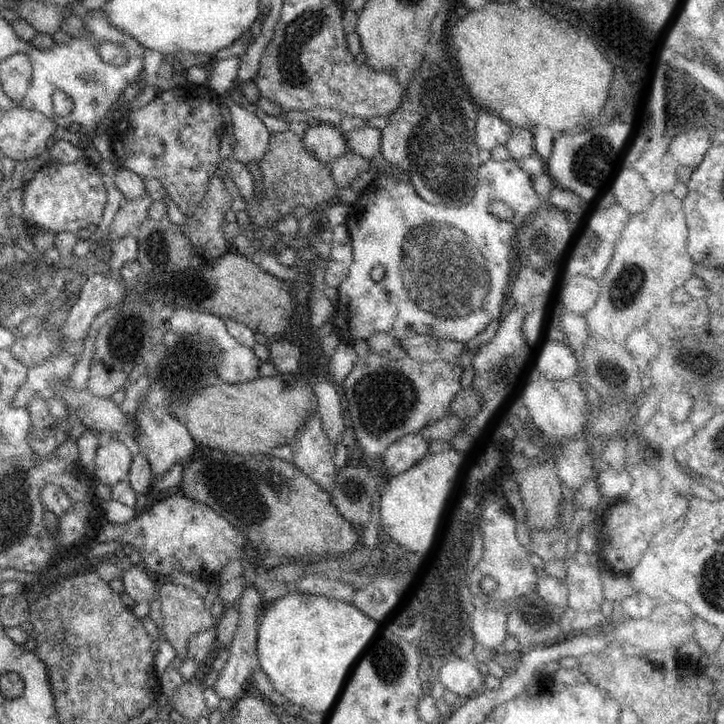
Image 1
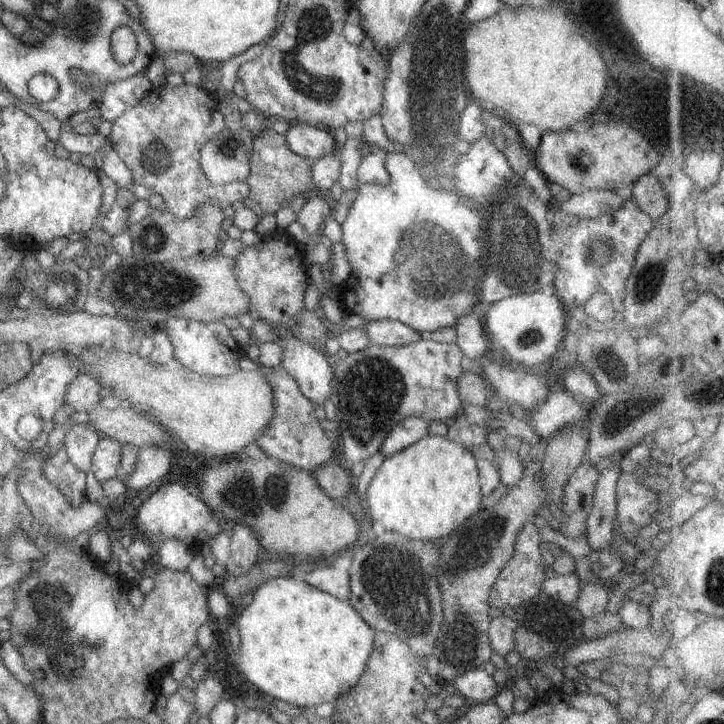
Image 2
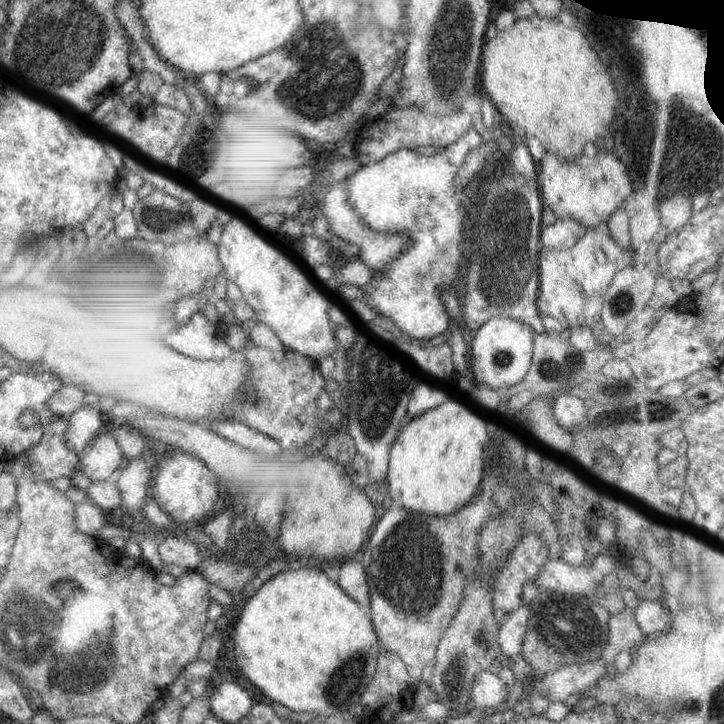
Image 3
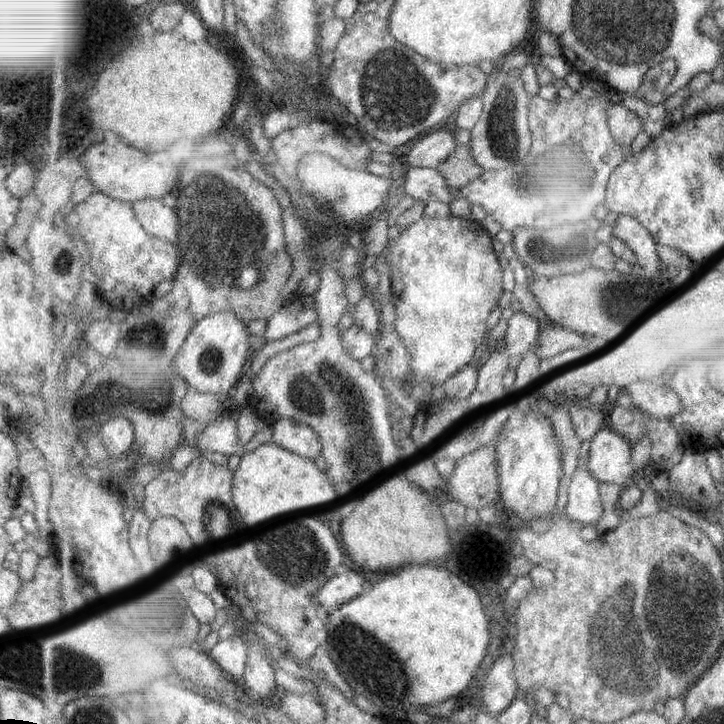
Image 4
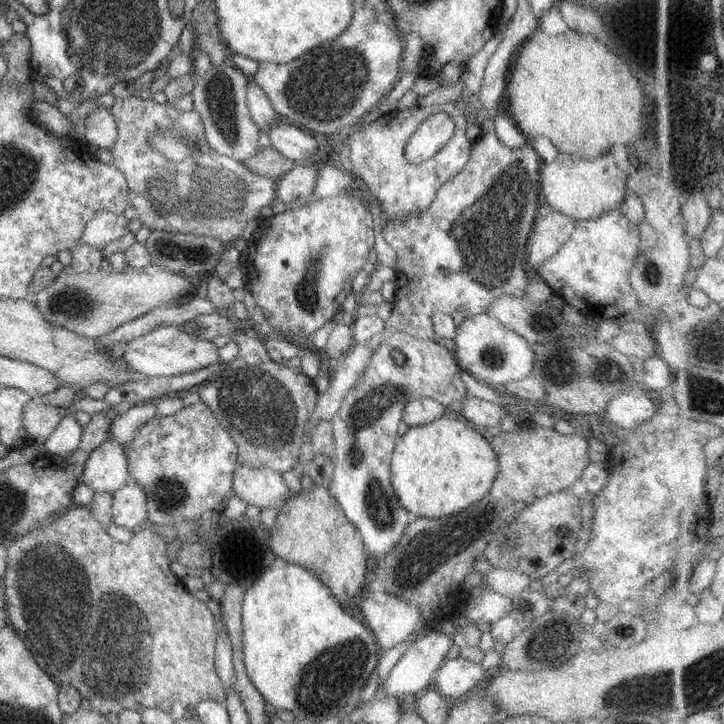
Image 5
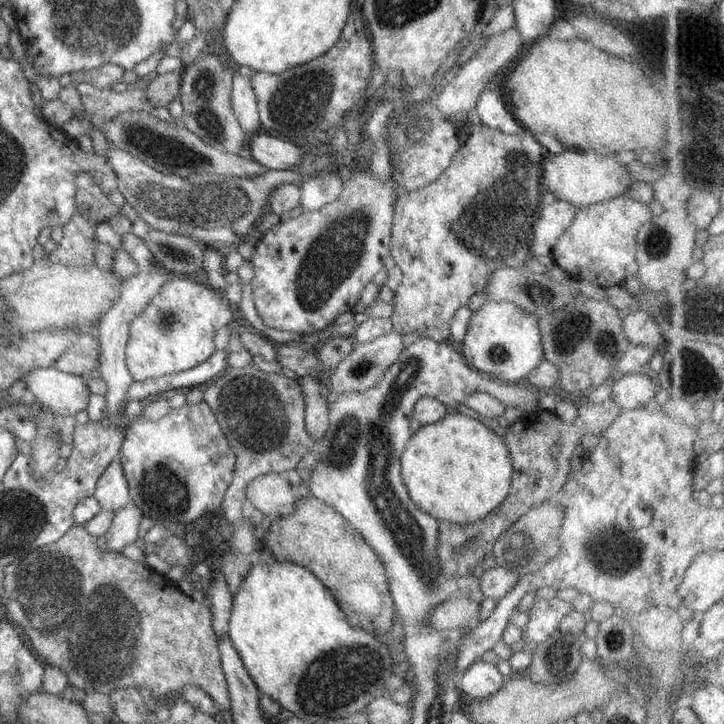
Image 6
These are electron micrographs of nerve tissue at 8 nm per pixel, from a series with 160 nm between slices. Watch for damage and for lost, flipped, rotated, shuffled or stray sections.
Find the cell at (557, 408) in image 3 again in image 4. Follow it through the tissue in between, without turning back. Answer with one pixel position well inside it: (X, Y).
(118, 437)

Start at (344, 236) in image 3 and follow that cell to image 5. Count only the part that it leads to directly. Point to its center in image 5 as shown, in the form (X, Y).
(364, 428)

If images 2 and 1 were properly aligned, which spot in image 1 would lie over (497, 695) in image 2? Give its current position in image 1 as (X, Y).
(485, 689)

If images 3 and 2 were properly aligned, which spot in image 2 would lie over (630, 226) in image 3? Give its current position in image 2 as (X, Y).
(658, 190)

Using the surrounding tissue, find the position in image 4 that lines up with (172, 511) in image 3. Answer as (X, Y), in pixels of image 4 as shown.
(548, 510)

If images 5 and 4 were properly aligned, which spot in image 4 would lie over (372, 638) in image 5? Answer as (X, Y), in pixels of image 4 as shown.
(326, 620)

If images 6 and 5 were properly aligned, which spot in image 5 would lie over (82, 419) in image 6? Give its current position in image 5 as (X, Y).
(68, 407)

